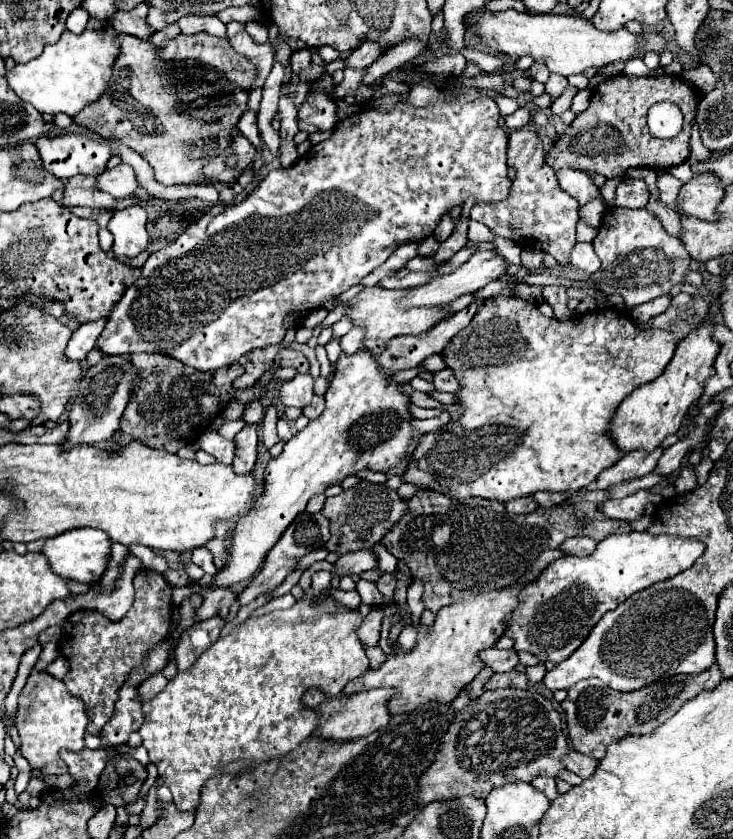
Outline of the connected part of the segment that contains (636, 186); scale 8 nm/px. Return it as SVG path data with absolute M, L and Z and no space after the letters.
M628 180L616 188L616 198L612 206L644 208L648 202L648 184L644 180Z

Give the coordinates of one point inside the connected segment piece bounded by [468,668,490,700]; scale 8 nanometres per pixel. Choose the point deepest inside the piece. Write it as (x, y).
(475, 687)

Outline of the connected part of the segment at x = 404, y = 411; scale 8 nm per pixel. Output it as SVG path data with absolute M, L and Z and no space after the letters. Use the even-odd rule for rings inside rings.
M358 350L354 356L340 356L336 376L324 400L326 408L322 416L294 434L294 438L284 444L280 458L268 462L264 490L234 526L230 558L226 566L214 574L214 588L250 580L262 566L270 546L274 546L292 520L306 510L312 496L322 494L328 486L340 484L346 476L360 470L388 472L410 452L416 434L412 416L408 414L410 402L400 392L400 384L386 382L384 372L366 350Z

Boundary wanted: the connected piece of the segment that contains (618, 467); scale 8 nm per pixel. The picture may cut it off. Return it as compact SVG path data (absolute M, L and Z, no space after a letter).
M656 448L652 452L638 450L638 452L624 454L616 464L612 464L610 468L606 468L598 474L596 486L600 490L606 490L608 486L614 486L618 482L642 478L642 474L646 476L656 468L656 462L658 462L660 456L662 456L662 448Z

